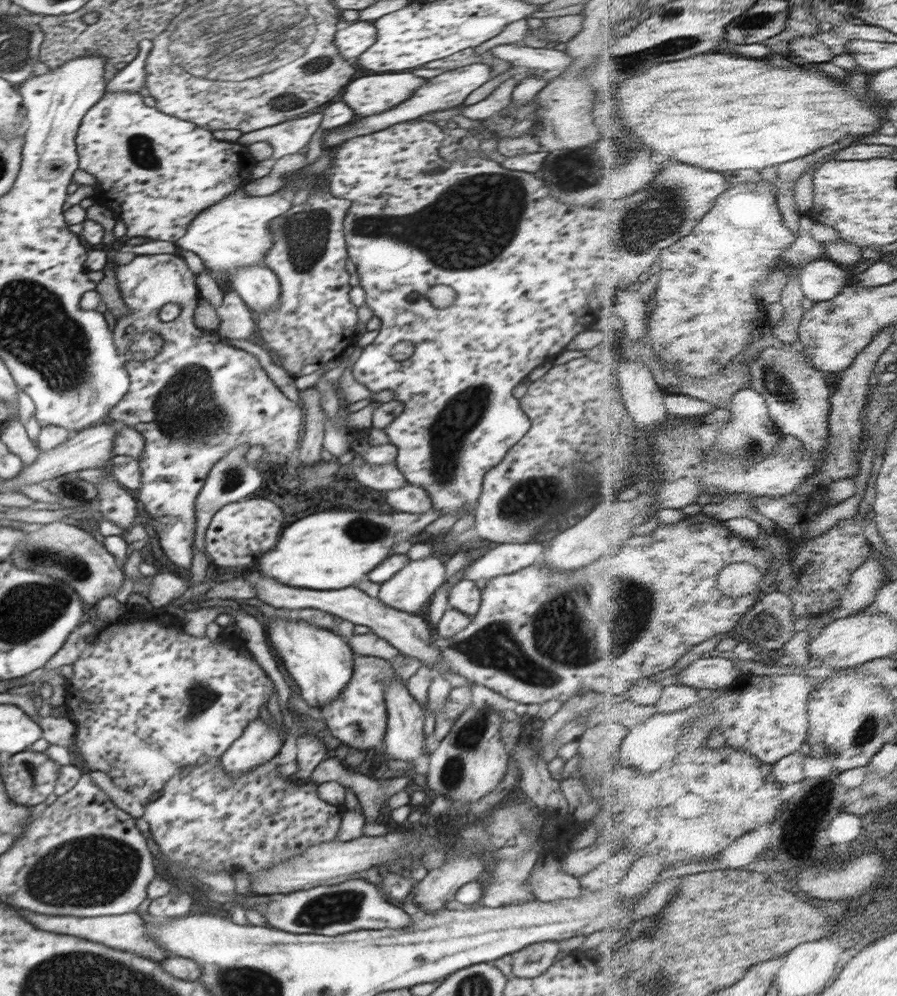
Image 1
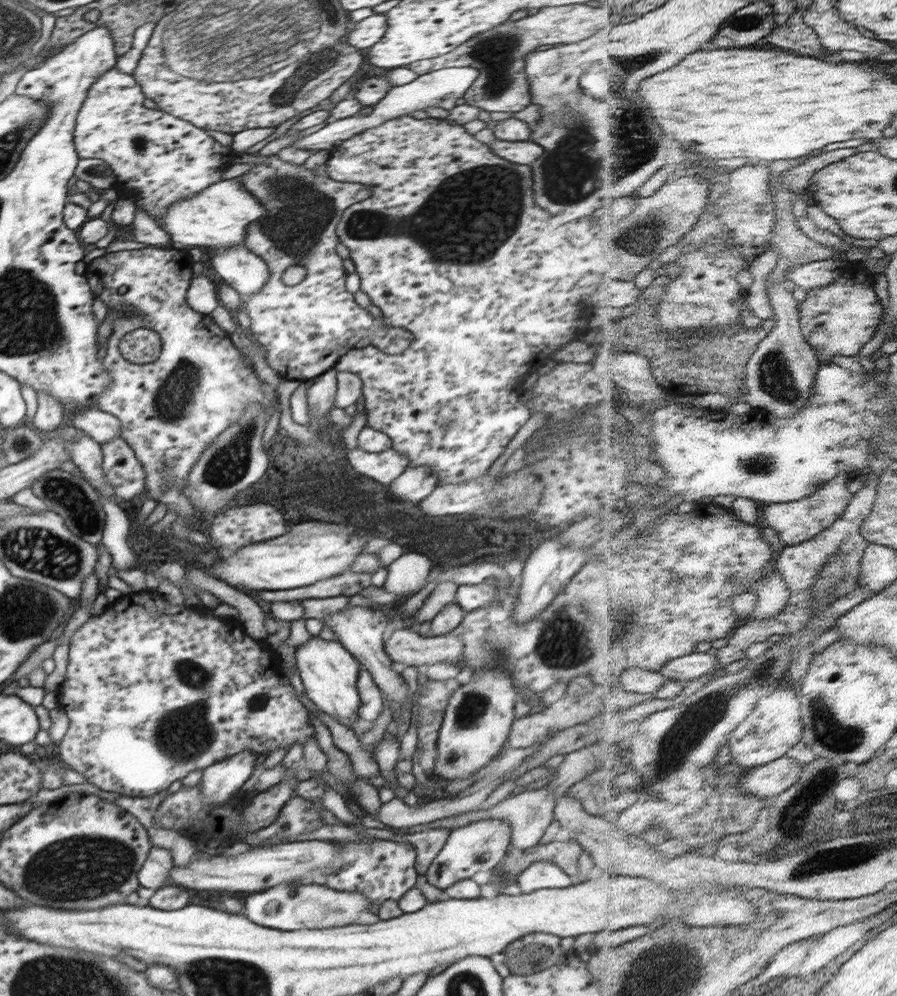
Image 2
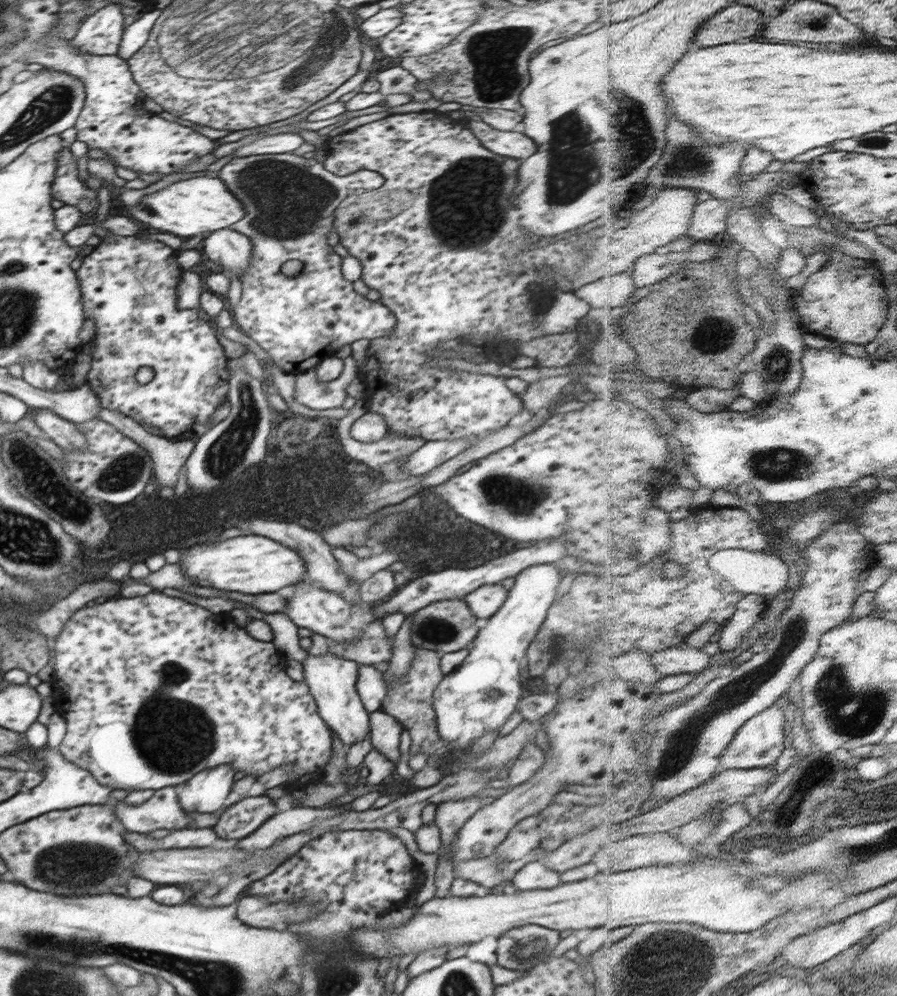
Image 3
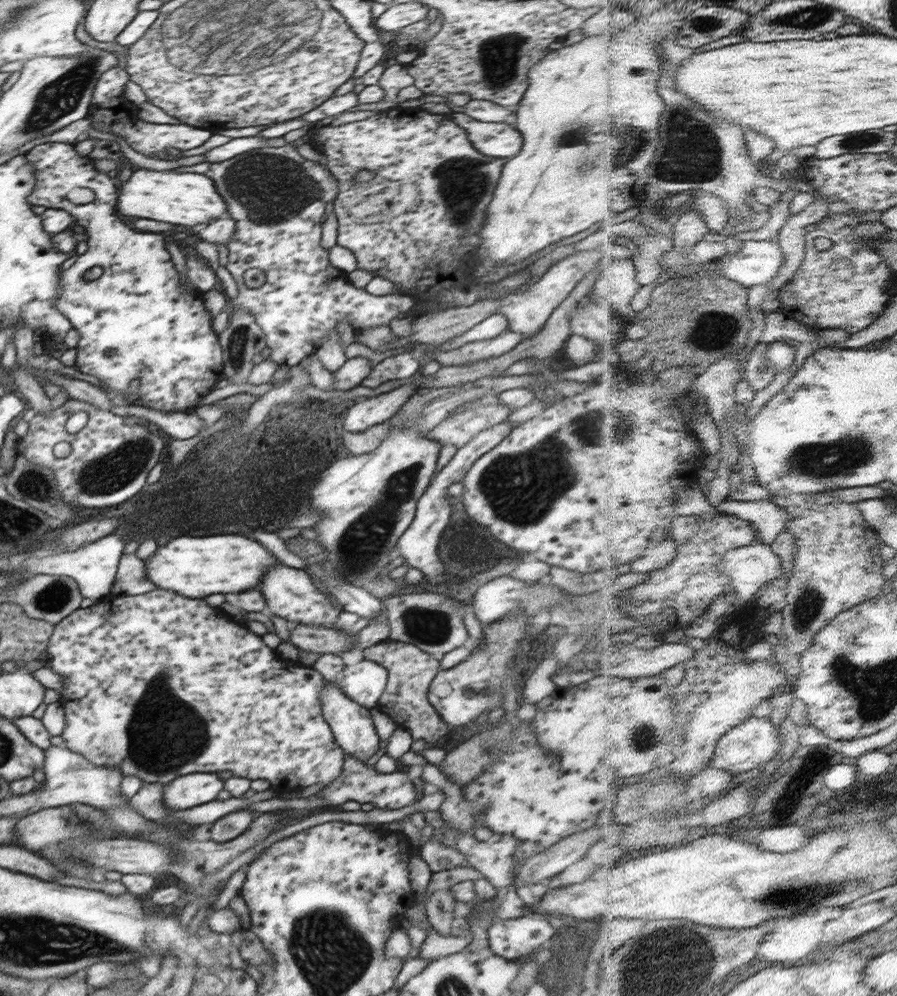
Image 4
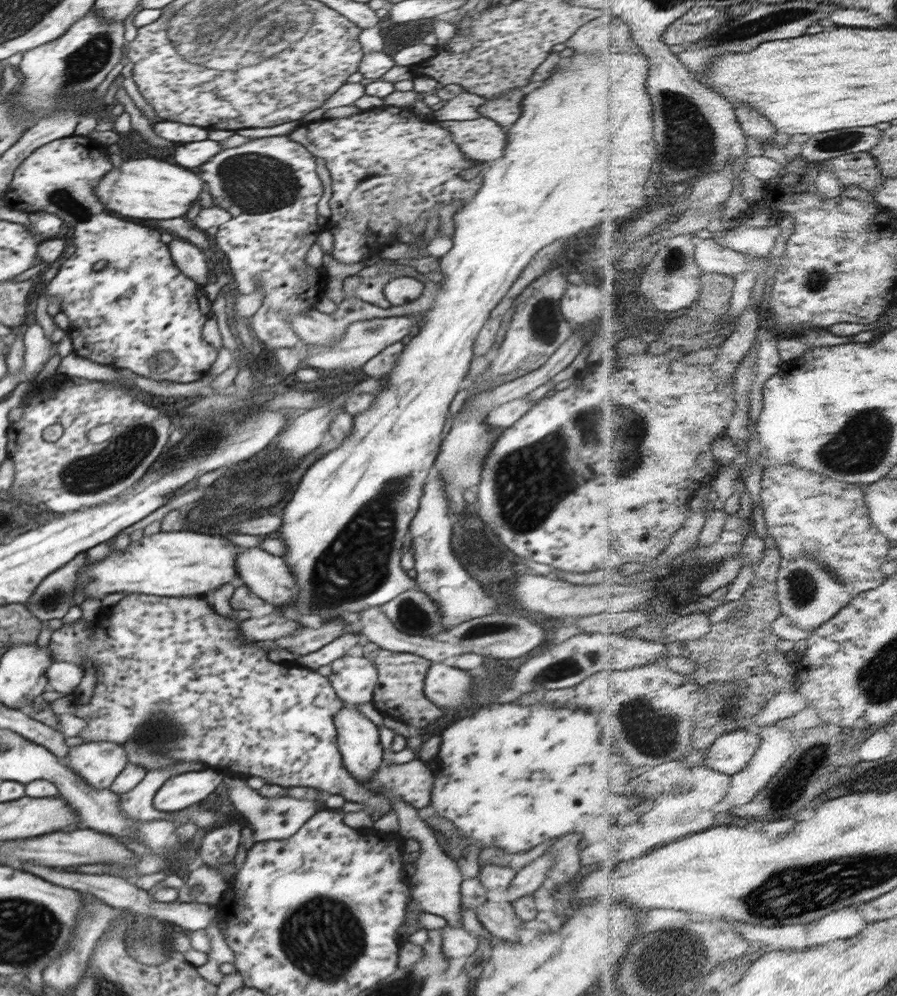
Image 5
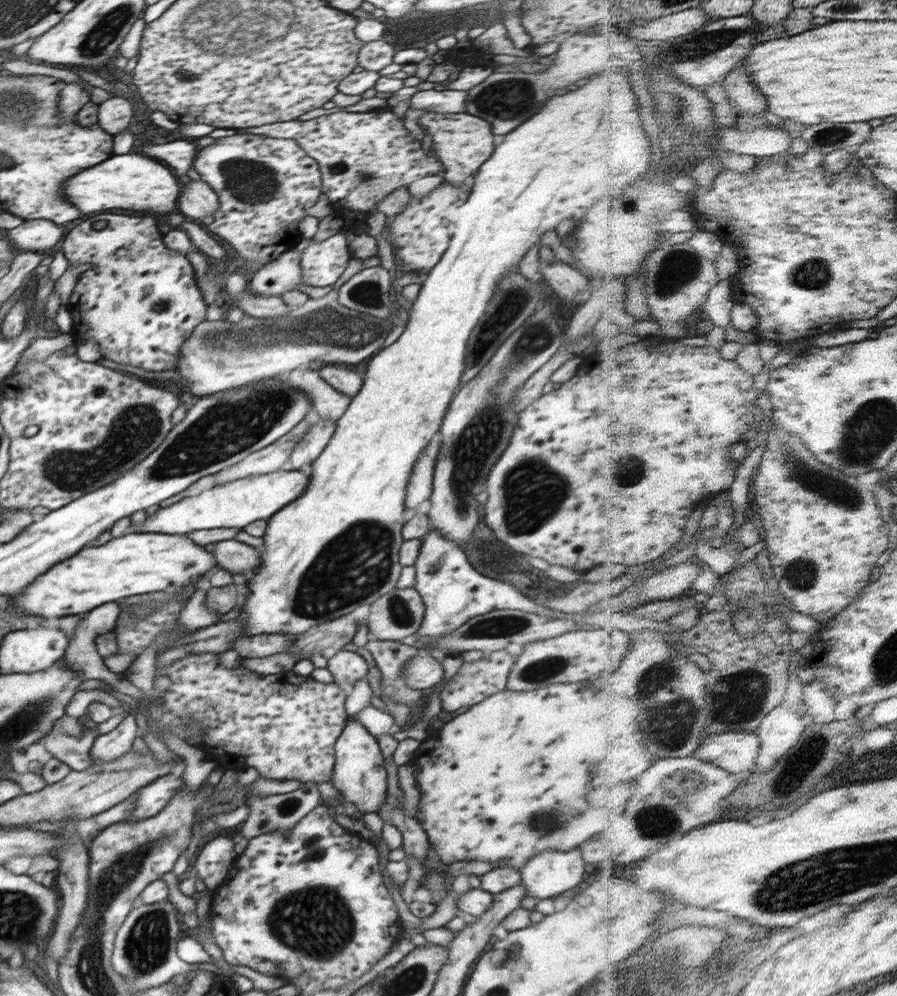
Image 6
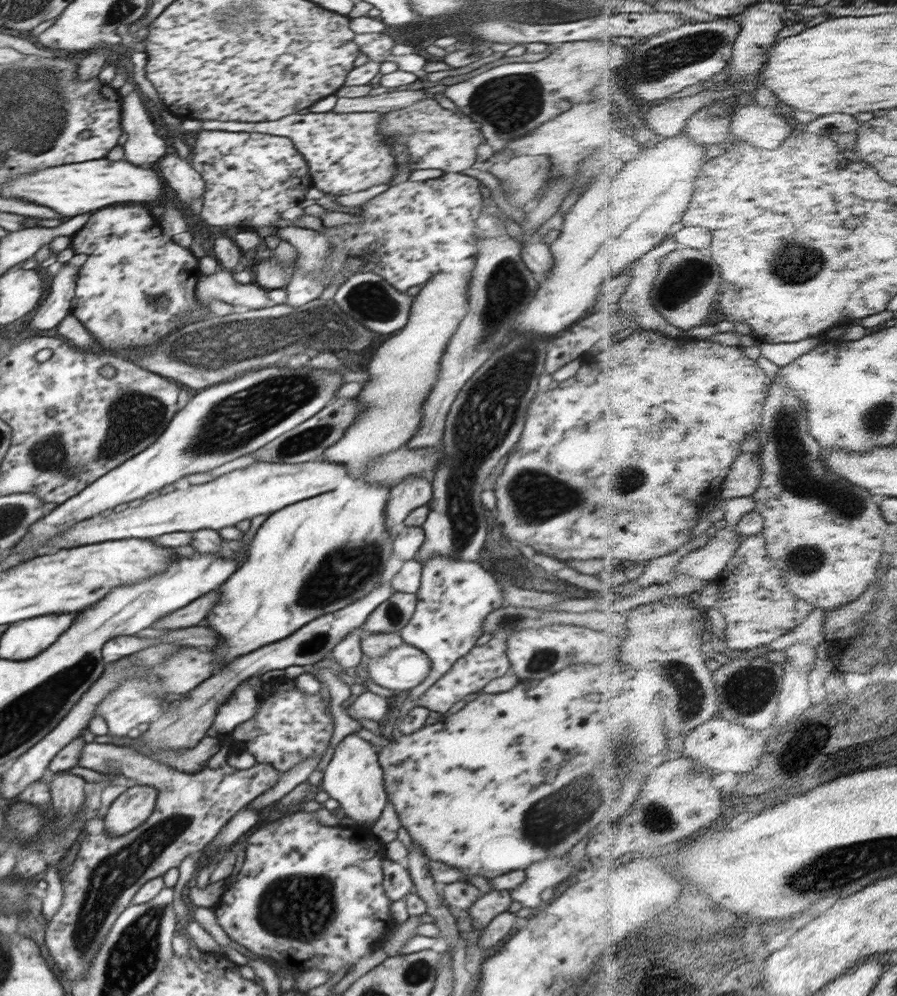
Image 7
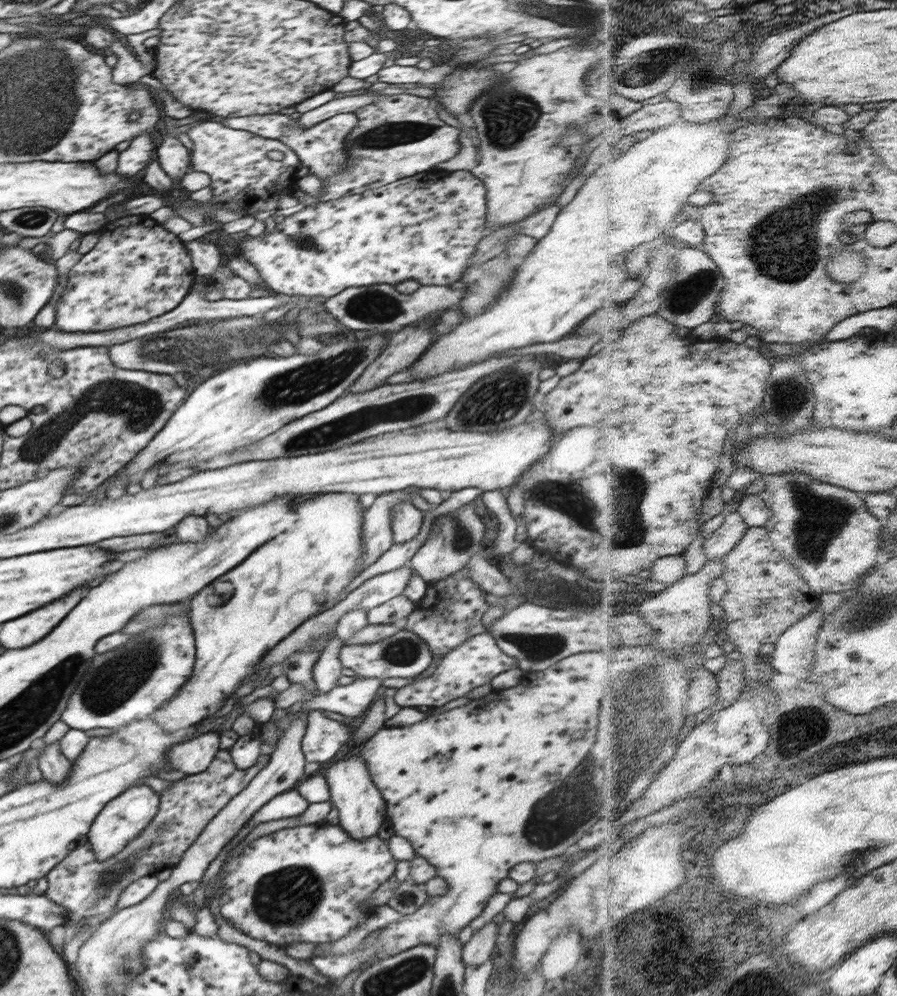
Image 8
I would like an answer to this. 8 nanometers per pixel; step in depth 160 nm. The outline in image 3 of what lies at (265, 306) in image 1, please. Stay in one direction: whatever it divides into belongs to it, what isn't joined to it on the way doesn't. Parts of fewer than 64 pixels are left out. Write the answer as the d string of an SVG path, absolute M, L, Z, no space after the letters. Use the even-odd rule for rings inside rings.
M232 227L211 232L202 241L200 250L212 262L221 266L224 274L233 274L238 278L244 275L253 256L251 240Z

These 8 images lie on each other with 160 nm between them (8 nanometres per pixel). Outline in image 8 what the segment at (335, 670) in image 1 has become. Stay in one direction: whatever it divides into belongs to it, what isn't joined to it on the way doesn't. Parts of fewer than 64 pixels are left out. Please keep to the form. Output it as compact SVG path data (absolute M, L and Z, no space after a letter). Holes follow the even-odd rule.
M353 755L343 758L332 764L325 772L328 783L330 801L339 810L339 825L353 839L364 840L377 836L378 829L386 822L387 802L382 798L382 793L375 786L366 762L362 756Z

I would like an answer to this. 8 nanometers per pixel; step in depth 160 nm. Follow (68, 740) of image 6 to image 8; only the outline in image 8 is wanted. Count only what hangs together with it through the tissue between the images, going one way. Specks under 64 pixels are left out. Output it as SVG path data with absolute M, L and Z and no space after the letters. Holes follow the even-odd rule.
M219 749L204 772L186 775L185 778L172 782L168 790L159 793L159 809L154 818L114 856L99 861L91 844L85 843L77 846L45 876L49 882L49 899L67 910L63 924L64 945L74 938L85 941L108 920L116 911L120 895L132 882L178 864L205 826L250 784L271 759L269 753L263 752L254 767L239 770L229 754L228 749Z

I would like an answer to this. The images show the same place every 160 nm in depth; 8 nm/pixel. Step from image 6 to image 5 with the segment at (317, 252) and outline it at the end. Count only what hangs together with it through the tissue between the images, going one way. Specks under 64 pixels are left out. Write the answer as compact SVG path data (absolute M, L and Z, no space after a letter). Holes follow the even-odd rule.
M382 106L359 112L340 119L322 119L301 124L288 135L290 140L302 144L314 156L323 158L325 167L331 174L333 195L329 200L331 208L330 228L334 239L332 257L338 262L352 264L378 255L378 249L386 244L402 244L402 232L413 235L417 218L427 218L426 228L439 223L440 218L450 216L448 210L458 211L472 202L483 183L481 173L464 180L461 172L475 166L467 159L460 147L452 142L452 134L444 130L438 119L425 121L413 113L411 107ZM378 160L378 176L372 176L358 184L358 172L370 172Z

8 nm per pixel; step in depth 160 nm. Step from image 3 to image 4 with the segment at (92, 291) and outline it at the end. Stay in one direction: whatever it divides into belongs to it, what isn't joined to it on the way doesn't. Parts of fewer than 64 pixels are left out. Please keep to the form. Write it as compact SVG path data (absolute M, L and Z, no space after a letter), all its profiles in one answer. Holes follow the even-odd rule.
M50 142L37 145L25 154L26 160L34 165L35 177L37 178L36 186L29 196L30 204L45 206L47 209L60 209L70 212L74 218L78 218L78 222L86 228L86 234L88 234L88 250L86 254L82 254L68 270L60 272L61 290L58 296L53 296L53 307L68 318L74 330L81 336L78 346L76 347L77 359L74 367L80 370L80 372L84 372L84 374L96 376L103 386L107 386L109 390L116 390L125 398L127 392L129 392L130 381L134 380L134 378L139 378L140 385L137 390L137 396L139 396L139 400L141 400L141 405L146 408L163 410L164 412L195 410L196 407L193 406L195 406L199 400L202 400L206 394L211 392L212 386L221 379L223 374L223 350L219 343L219 335L217 335L214 330L215 322L213 322L210 313L204 306L203 292L196 288L188 288L183 282L180 282L180 277L178 277L178 271L175 269L171 254L168 252L166 246L164 246L166 240L164 240L162 234L156 232L134 232L134 230L132 230L130 238L126 238L126 236L128 236L128 234L126 234L126 228L128 228L128 226L126 226L126 224L118 218L118 214L116 214L116 196L118 196L118 194L116 194L116 184L106 176L106 173L102 173L95 169L93 160L90 159L90 157L80 157L74 147L75 145L69 143ZM74 188L90 188L90 190L94 190L96 200L90 202L90 204L82 204L82 206L72 204L66 196L68 196L68 192L74 190ZM94 266L102 267L103 272L100 278L96 278L92 281L83 279L84 274L91 268L94 268Z

